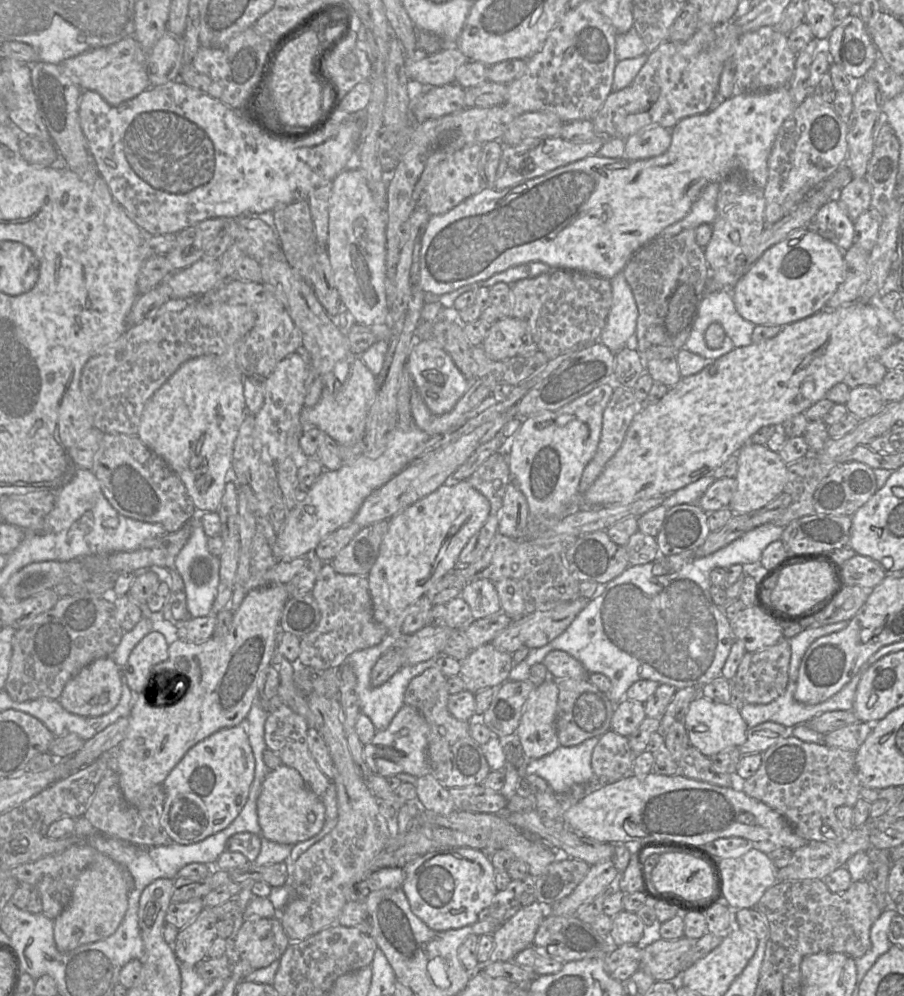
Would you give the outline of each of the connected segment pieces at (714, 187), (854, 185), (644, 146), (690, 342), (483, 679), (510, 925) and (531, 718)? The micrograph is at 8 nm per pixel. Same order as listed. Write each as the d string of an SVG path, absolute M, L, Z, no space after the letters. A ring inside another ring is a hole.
M719 183L708 184L694 202L690 212L680 221L666 227L658 237L671 238L686 229L696 229L701 224L712 225L716 219Z
M866 178L853 179L838 194L839 203L854 223L871 208L871 199L871 188Z
M646 127L625 139L628 160L648 159L664 154L672 142L673 128Z
M722 289L716 292L707 293L700 304L693 328L683 348L698 354L705 359L716 360L732 351L735 347L744 347L753 343L752 333L755 327L755 324L744 319L737 312L732 293L729 289ZM712 323L721 324L726 333L724 343L719 349L709 348L705 341L705 332Z
M490 642L472 650L470 654L461 661L461 668L458 675L465 684L465 690L475 694L486 688L498 688L501 684L508 681L512 667L512 655L496 649Z
M538 901L521 908L492 934L494 947L489 962L513 961L518 953L533 944L535 934L546 917L546 907Z
M547 679L537 685L525 702L520 723L515 732L519 750L527 760L541 758L559 746L557 735L557 680Z

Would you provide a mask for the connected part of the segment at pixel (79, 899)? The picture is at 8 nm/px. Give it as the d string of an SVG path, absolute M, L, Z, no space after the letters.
M97 853L92 862L78 876L67 907L54 919L54 942L60 952L68 952L84 944L111 936L119 927L128 908L128 894L123 867L103 853Z

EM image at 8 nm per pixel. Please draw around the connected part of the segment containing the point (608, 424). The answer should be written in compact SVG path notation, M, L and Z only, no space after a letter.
M617 386L603 414L602 431L596 453L584 469L579 483L581 495L593 484L606 463L619 450L633 418L646 404L635 397L633 390Z

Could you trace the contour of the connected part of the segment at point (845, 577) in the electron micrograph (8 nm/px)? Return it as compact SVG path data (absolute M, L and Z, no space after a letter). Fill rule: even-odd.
M855 554L843 564L835 563L837 574L843 588L847 586L860 586L864 589L872 589L885 578L886 574L881 566L869 557Z

